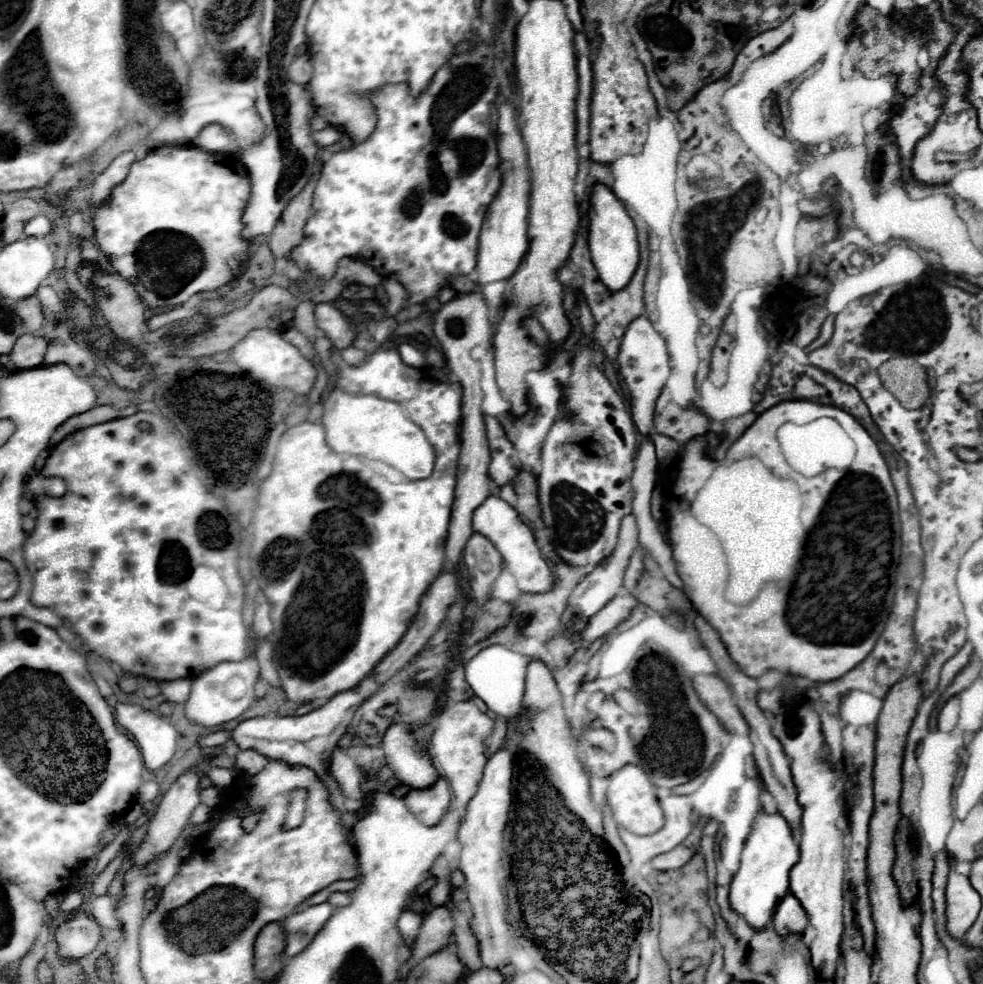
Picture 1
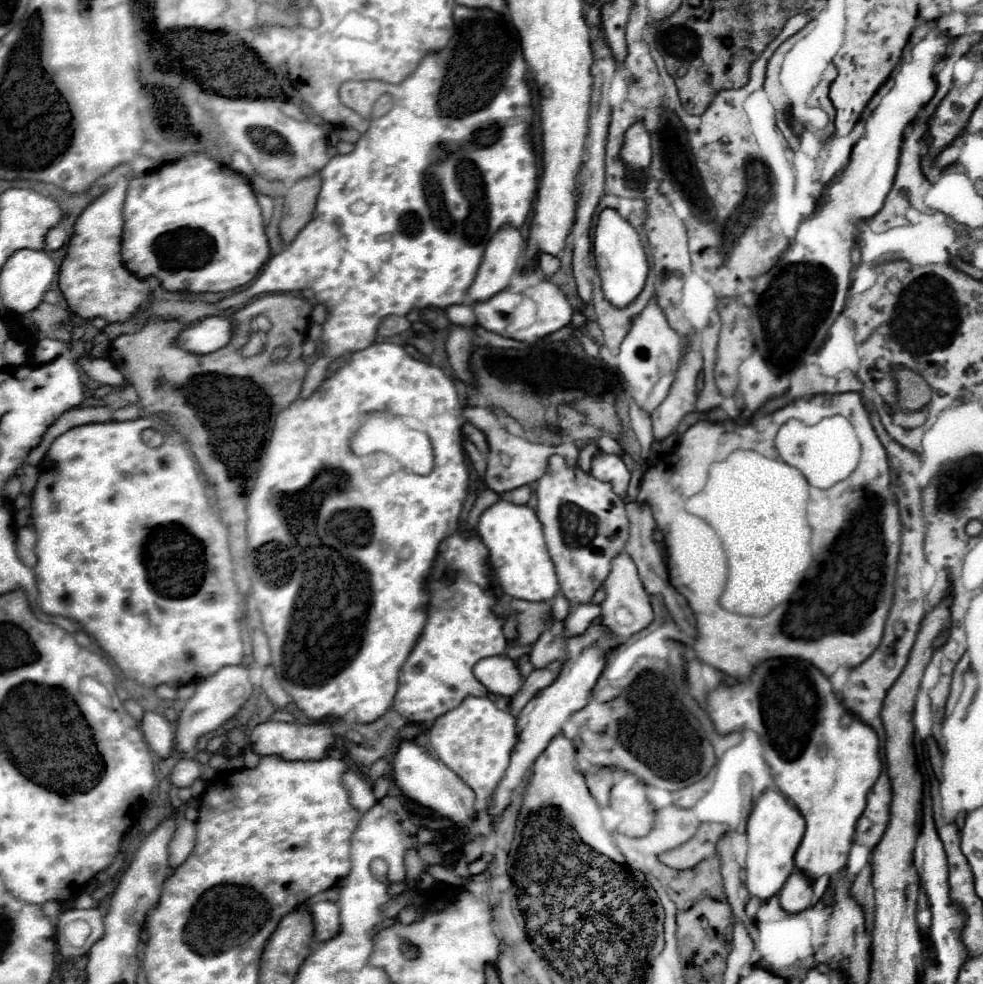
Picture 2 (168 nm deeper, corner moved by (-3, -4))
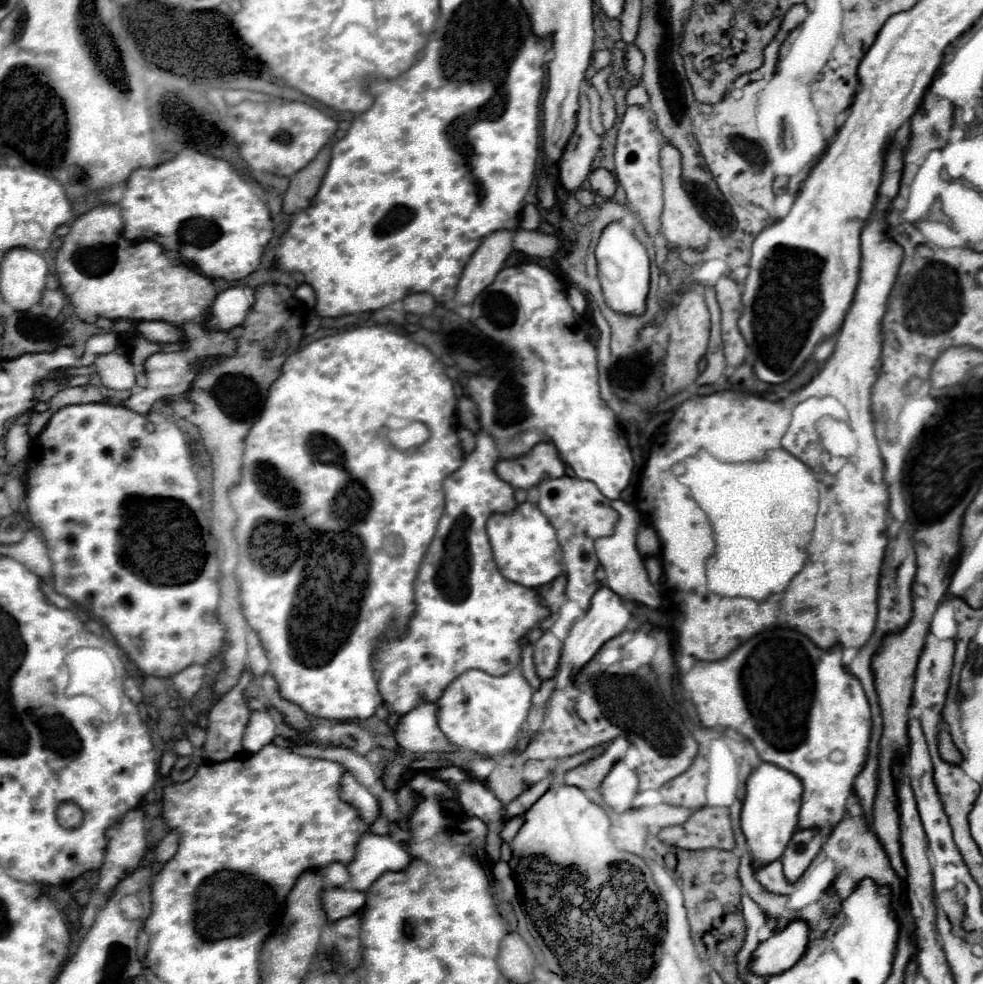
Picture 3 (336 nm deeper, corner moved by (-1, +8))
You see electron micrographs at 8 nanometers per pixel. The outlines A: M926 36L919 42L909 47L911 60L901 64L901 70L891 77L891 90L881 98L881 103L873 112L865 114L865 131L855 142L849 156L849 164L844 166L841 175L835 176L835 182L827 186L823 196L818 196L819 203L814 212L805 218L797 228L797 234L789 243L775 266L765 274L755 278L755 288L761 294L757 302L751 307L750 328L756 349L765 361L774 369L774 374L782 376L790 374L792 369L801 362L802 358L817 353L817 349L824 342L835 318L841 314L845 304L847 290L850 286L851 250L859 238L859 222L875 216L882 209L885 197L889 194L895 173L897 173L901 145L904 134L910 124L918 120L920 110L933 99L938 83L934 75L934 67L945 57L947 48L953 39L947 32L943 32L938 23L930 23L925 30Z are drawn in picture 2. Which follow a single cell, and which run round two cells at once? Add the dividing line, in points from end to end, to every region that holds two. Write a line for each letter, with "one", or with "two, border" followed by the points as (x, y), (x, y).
A: one

